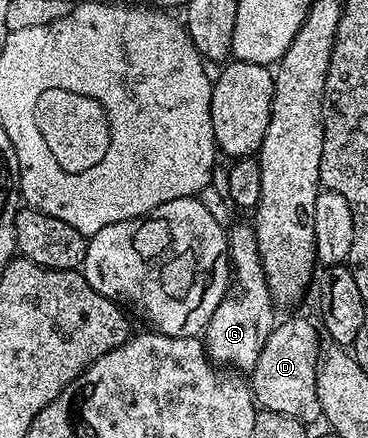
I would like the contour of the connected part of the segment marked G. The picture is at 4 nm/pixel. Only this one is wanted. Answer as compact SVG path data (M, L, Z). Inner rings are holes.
M250 223L235 224L227 232L227 251L232 270L227 297L213 310L201 339L207 355L216 365L249 374L255 368L257 358L277 323L277 305L271 299L269 286L265 282L265 272L257 250L257 238ZM228 364L228 365L227 365ZM235 368L240 368L235 369Z

